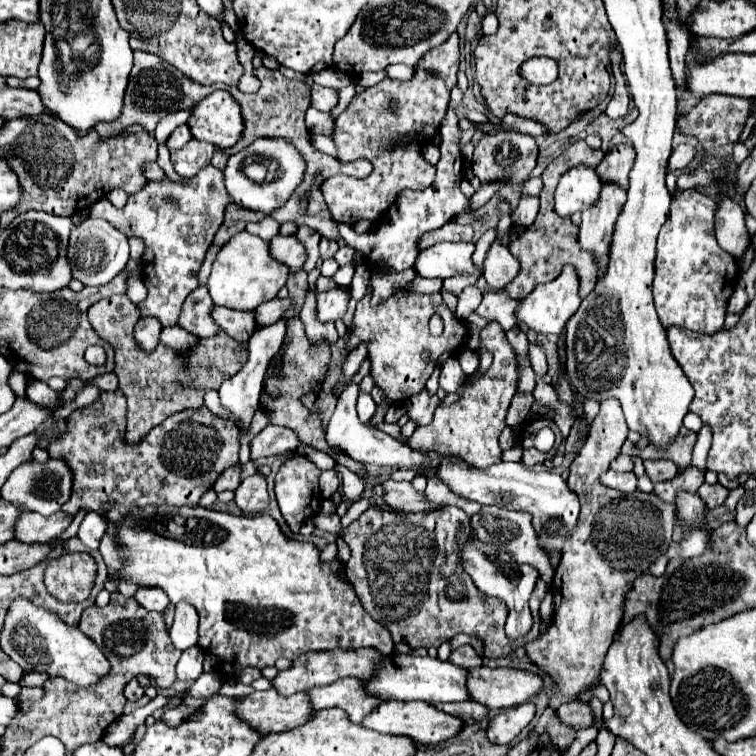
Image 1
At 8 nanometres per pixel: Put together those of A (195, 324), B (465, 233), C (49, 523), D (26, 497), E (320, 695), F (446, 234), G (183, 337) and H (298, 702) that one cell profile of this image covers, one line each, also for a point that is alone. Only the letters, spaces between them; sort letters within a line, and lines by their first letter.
A
B F
C
D
E
G
H

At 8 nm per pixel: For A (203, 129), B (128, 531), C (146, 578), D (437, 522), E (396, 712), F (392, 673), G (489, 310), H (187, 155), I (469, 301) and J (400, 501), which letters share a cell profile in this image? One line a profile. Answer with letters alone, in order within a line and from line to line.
A
B C
D
E
F
G
H
I
J

